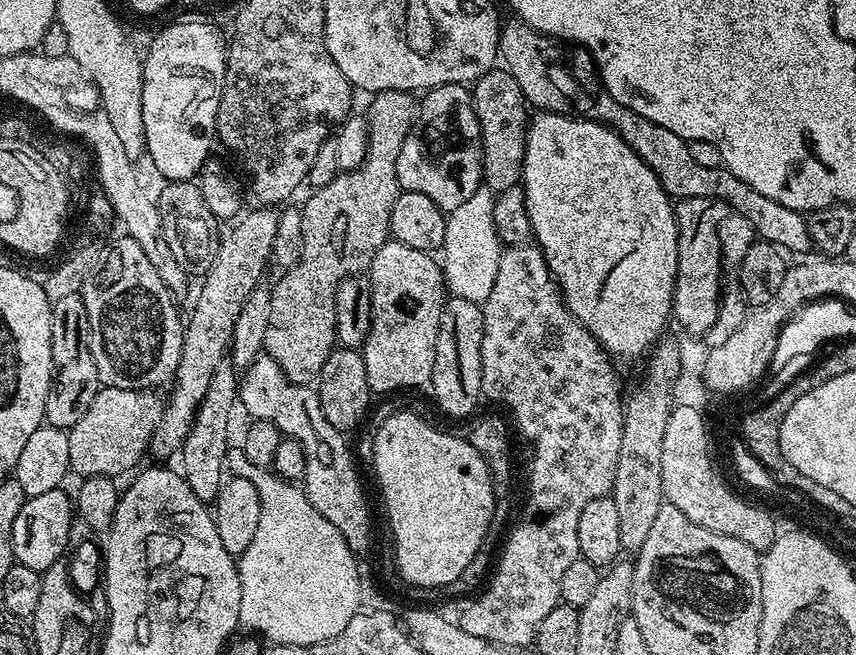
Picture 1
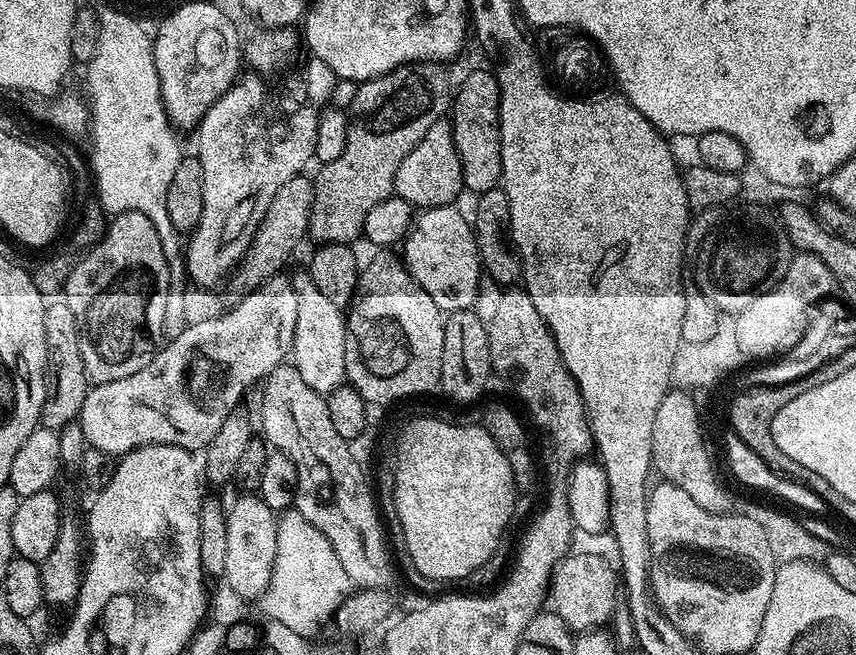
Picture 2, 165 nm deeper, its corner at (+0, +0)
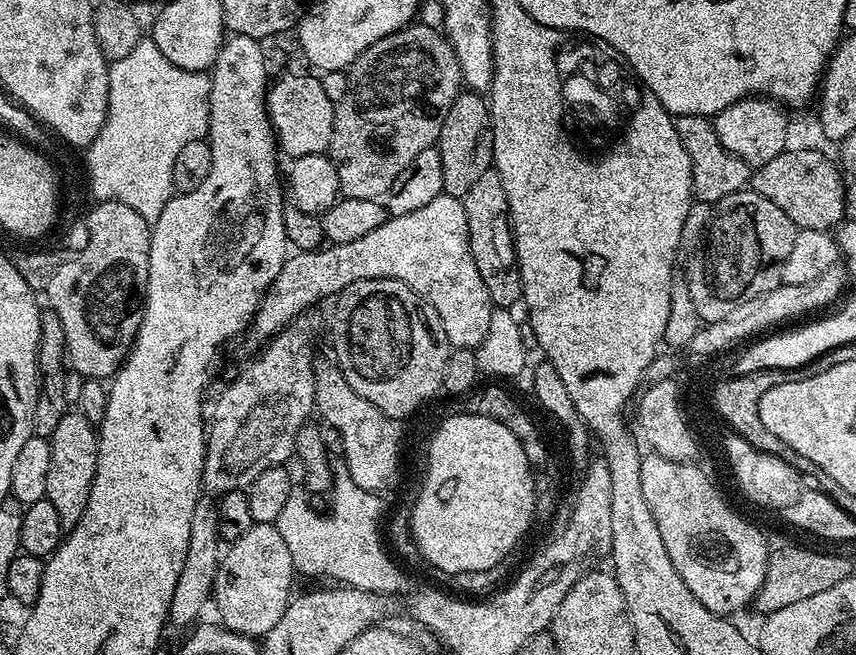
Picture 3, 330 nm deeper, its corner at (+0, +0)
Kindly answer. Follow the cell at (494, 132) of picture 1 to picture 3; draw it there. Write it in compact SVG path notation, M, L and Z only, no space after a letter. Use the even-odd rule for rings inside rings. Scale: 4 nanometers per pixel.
M471 90L461 91L454 98L446 118L442 122L438 141L442 158L443 195L463 197L493 167L494 134L492 133L492 115L488 101L481 93Z

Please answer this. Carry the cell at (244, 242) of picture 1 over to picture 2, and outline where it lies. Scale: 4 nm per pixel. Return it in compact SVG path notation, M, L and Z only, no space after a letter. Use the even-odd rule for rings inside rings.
M301 174L290 178L290 182L285 182L283 186L278 186L278 194L274 194L270 210L266 210L262 222L256 227L252 245L230 277L230 284L237 288L237 293L252 292L261 288L270 277L283 273L284 263L291 258L292 251L306 240L316 189L315 183L306 177L307 175Z

